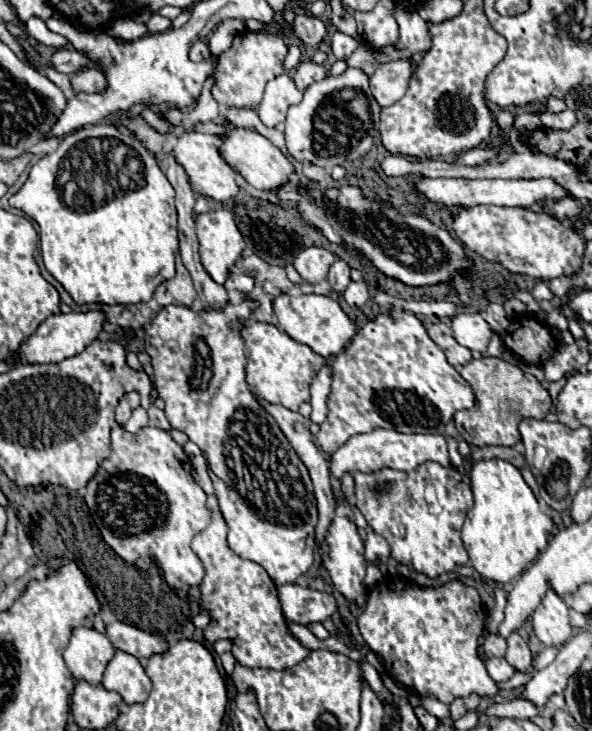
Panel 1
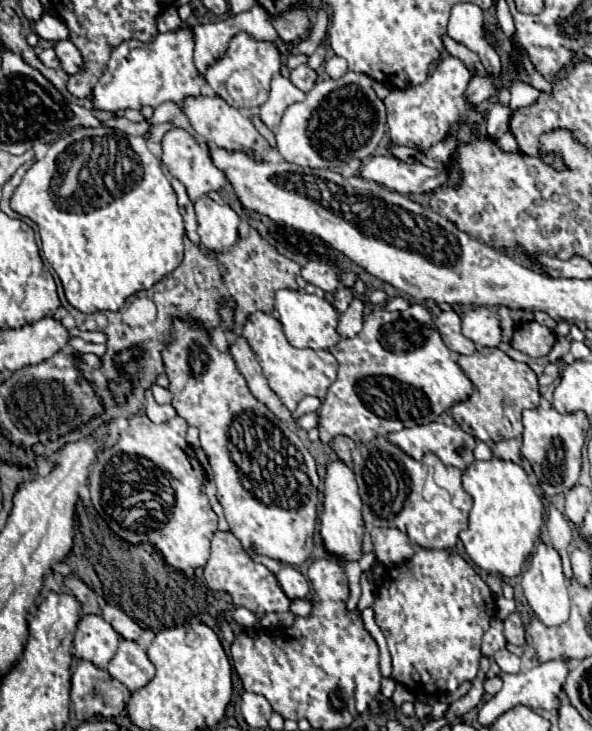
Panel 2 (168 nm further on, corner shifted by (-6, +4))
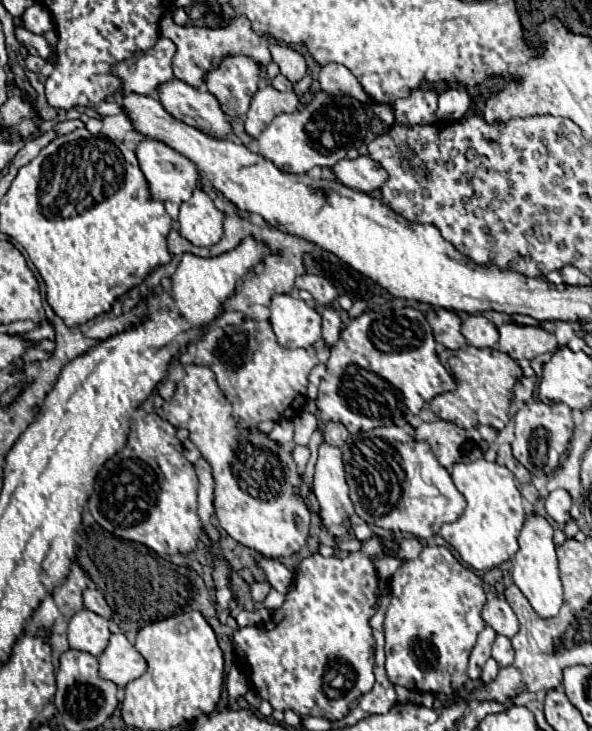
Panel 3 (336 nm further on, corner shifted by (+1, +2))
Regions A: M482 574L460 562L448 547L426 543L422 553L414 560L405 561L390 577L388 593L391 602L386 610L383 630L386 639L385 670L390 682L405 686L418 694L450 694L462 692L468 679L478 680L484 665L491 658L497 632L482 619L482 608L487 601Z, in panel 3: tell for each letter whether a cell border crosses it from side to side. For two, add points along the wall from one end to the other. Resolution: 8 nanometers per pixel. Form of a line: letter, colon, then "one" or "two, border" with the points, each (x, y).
A: two, border (486, 624), (477, 634), (475, 643), (469, 653), (466, 670), (469, 678)

